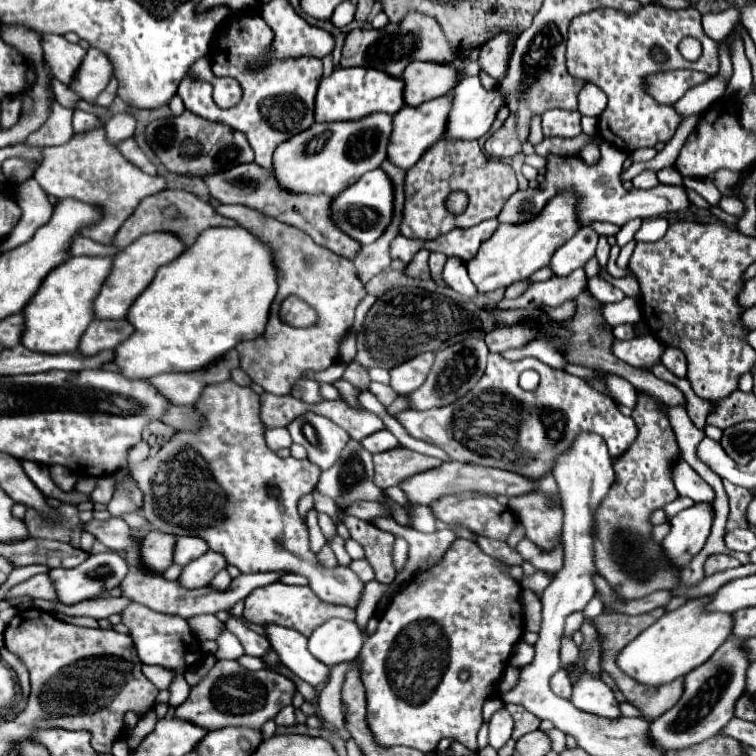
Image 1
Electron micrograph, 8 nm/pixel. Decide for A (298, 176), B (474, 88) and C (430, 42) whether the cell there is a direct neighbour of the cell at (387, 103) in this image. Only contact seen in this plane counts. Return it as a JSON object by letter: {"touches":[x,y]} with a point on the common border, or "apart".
{"A":{"touches":[354,120]},"B":"apart","C":{"touches":[371,68]}}

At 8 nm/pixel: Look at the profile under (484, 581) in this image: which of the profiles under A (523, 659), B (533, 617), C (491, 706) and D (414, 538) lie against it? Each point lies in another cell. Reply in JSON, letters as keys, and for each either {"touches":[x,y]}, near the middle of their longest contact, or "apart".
{"A":{"touches":[512,650]},"B":{"touches":[522,610]},"C":{"touches":[483,704]},"D":{"touches":[417,573]}}

